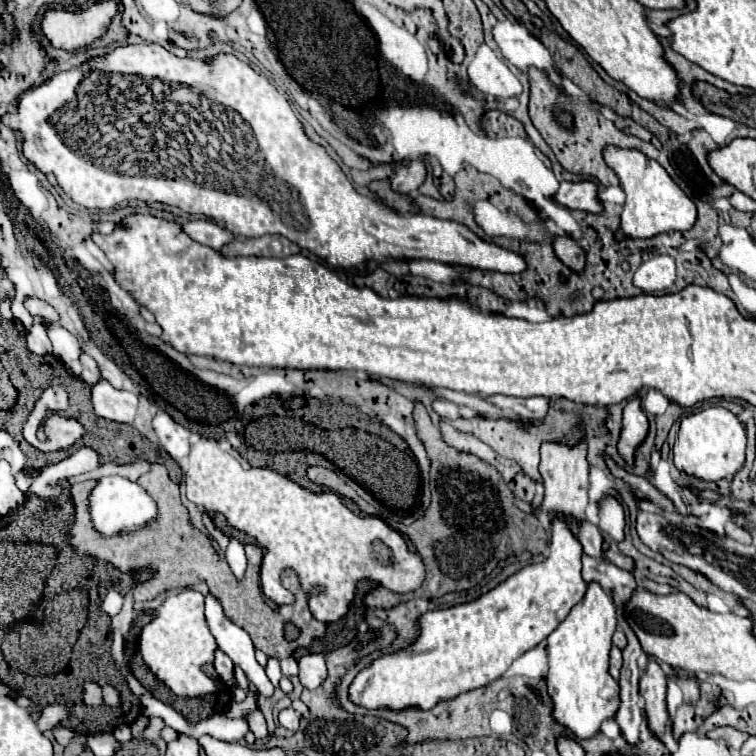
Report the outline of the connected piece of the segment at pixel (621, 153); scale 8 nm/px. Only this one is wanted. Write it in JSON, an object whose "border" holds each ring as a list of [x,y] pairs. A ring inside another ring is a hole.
{"border":[[[607,146],[603,150],[607,166],[617,174],[627,200],[623,204],[619,234],[627,238],[653,238],[657,234],[685,232],[697,222],[697,208],[693,200],[673,182],[659,162],[647,158],[639,150],[627,150],[619,146]]]}

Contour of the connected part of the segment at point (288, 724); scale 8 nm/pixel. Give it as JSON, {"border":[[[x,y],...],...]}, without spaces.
{"border":[[[293,708],[283,710],[283,712],[279,714],[279,722],[281,722],[281,726],[285,726],[287,730],[297,730],[297,728],[299,728],[299,716],[297,716],[297,712],[295,712]]]}

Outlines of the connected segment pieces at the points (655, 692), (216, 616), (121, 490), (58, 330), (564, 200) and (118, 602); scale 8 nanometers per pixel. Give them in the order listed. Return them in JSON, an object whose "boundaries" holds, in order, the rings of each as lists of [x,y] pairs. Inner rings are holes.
{"boundaries":[[[[649,662],[647,674],[641,678],[639,686],[641,686],[641,696],[645,700],[643,712],[645,712],[647,726],[659,738],[665,732],[665,726],[669,722],[669,712],[665,702],[667,676],[657,662]]],[[[211,594],[205,598],[205,618],[219,648],[247,674],[247,678],[255,684],[259,694],[273,696],[275,688],[267,678],[263,666],[259,666],[255,658],[255,646],[249,634],[243,628],[235,626],[231,620],[227,620],[221,604]]],[[[107,476],[99,480],[99,486],[93,488],[91,498],[89,498],[89,508],[91,508],[91,520],[93,526],[103,534],[103,536],[115,536],[119,532],[131,532],[137,530],[139,526],[149,524],[155,514],[157,506],[153,498],[137,484],[121,476]]],[[[53,324],[47,332],[49,332],[49,338],[53,342],[53,354],[57,358],[63,360],[63,358],[79,358],[81,356],[83,348],[81,348],[81,342],[75,334],[67,332],[59,324]]],[[[591,180],[561,182],[561,188],[553,196],[553,200],[569,210],[585,210],[593,214],[599,214],[603,210],[597,198],[597,186]]],[[[117,582],[109,588],[108,594],[103,599],[103,610],[105,610],[109,616],[119,614],[121,608],[123,608],[123,596],[121,596],[121,592],[119,592],[115,586],[117,586]]]]}

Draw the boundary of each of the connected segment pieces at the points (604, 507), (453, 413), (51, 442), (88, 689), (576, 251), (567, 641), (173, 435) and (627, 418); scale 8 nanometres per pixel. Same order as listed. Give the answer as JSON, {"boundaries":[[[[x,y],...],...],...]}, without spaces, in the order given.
{"boundaries":[[[[605,498],[599,502],[599,528],[603,530],[603,538],[607,546],[613,546],[623,540],[623,528],[625,528],[625,516],[623,506],[615,498]]],[[[437,398],[437,400],[433,402],[433,410],[435,410],[441,418],[449,418],[449,420],[455,420],[457,416],[461,416],[457,404],[447,402],[447,400],[441,400],[441,398]]],[[[53,413],[47,416],[42,427],[47,440],[39,440],[37,438],[37,450],[41,452],[55,452],[55,450],[65,450],[69,446],[73,446],[83,434],[83,426],[77,420],[69,420],[60,413]]],[[[93,680],[83,682],[83,702],[87,706],[101,706],[103,704],[103,692],[97,682],[93,682]]],[[[555,238],[553,242],[553,248],[555,248],[555,254],[557,258],[567,266],[571,268],[573,272],[581,274],[583,268],[585,268],[585,252],[579,248],[579,244],[573,240],[573,238]]],[[[591,582],[585,598],[571,608],[567,618],[547,638],[547,692],[553,704],[553,720],[579,740],[593,738],[603,720],[615,718],[621,706],[619,684],[609,674],[609,650],[615,628],[617,618],[611,596],[599,584]]],[[[159,412],[153,420],[155,434],[159,438],[161,448],[175,460],[181,462],[189,456],[189,430],[179,426],[169,414]]],[[[639,398],[629,400],[629,404],[623,410],[623,432],[619,438],[619,454],[627,460],[627,464],[633,464],[633,452],[647,436],[649,422],[639,406]]]]}

